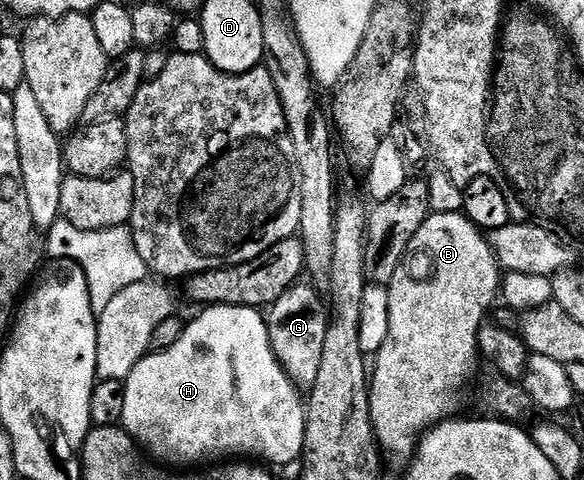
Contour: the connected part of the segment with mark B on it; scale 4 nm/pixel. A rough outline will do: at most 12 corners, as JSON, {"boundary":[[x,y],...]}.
{"boundary":[[431,212],[387,285],[375,441],[403,462],[451,419],[500,267]]}

